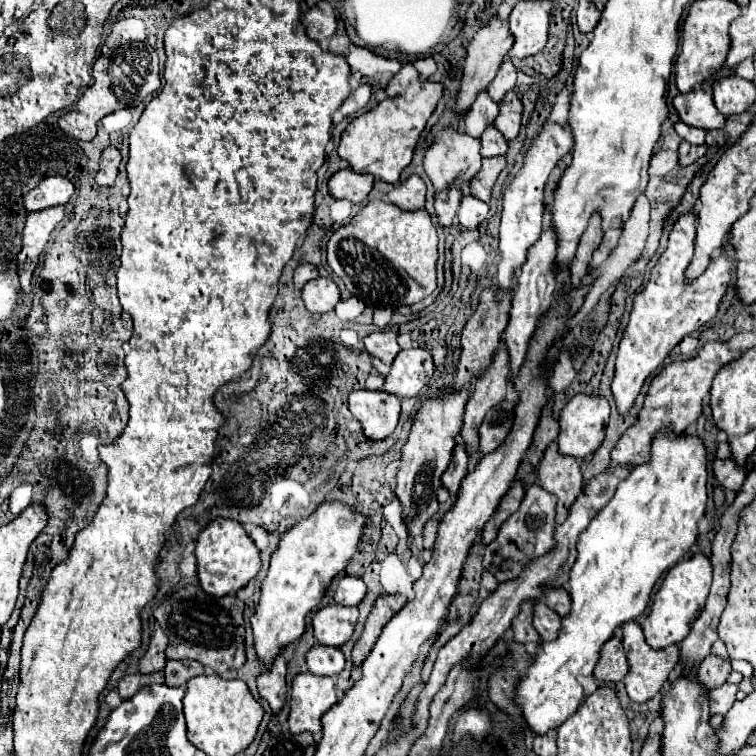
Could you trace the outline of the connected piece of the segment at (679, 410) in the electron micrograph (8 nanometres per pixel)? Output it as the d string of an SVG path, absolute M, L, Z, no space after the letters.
M706 342L694 358L684 360L684 362L672 362L672 364L664 366L660 370L660 374L650 382L650 390L646 394L646 402L644 402L644 408L642 408L642 412L638 416L638 422L632 428L626 430L626 434L620 438L618 446L612 450L612 464L610 464L610 468L622 466L622 464L642 464L642 462L648 462L650 460L650 444L652 444L652 440L654 440L658 430L672 428L674 434L682 434L690 424L694 424L700 418L700 414L702 414L702 400L710 392L710 384L712 384L714 374L722 366L726 366L728 362L736 360L740 354L742 354L740 350L730 350L726 342Z

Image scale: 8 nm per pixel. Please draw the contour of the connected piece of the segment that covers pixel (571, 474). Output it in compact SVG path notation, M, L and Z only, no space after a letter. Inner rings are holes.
M556 442L550 444L538 466L538 482L558 498L556 522L562 524L568 516L568 508L584 486L578 460L572 456L562 456Z

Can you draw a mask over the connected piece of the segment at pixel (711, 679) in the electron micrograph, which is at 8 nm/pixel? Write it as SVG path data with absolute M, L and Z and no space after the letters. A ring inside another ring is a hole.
M708 654L702 662L700 662L700 668L698 668L698 678L700 682L712 690L720 684L726 682L728 674L730 674L730 658L720 658L720 656L714 656L714 654Z

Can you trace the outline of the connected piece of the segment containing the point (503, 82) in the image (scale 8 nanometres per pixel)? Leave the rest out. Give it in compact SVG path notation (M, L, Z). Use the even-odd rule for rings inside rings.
M504 60L504 64L500 66L500 72L488 84L488 94L492 96L494 102L502 102L504 94L510 92L514 88L514 84L516 84L516 68L514 68L512 60Z

